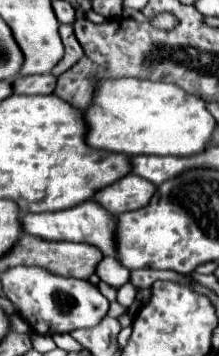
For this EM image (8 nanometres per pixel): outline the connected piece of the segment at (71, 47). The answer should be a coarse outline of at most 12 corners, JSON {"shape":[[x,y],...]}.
{"shape":[[60,25],[64,57],[50,71],[62,75],[82,57],[82,47],[72,25]]}

